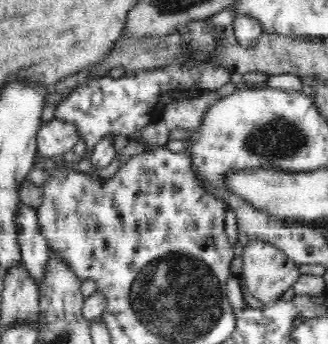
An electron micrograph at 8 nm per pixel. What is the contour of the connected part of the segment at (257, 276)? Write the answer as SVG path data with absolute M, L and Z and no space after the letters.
M249 240L243 252L242 274L240 277L243 279L245 287L247 287L247 293L251 293L255 299L259 299L265 305L279 300L285 291L293 287L293 284L301 275L299 272L300 265L287 257L281 249L267 243L267 241Z

